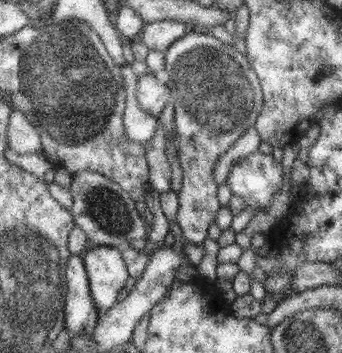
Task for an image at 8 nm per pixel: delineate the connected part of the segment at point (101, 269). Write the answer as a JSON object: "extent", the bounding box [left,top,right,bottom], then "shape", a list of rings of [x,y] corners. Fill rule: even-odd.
{"extent":[83,245,130,314],"shape":[[[94,245],[83,253],[83,262],[93,303],[100,314],[107,312],[130,277],[122,249]]]}

